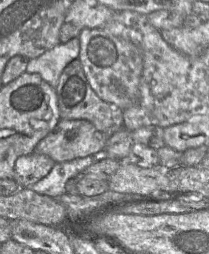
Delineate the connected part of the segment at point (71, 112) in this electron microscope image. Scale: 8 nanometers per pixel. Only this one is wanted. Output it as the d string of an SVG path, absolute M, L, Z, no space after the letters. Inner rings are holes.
M79 59L71 61L64 68L55 90L61 119L87 120L108 137L124 129L123 111L116 105L105 102L93 91Z

